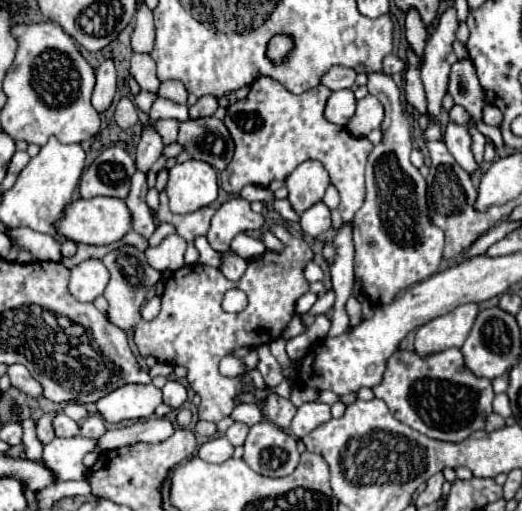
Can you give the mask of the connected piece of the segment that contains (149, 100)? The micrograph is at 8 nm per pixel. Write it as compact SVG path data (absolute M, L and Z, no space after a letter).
M142 90L136 98L134 98L134 102L136 102L136 106L140 108L140 110L144 110L144 112L148 112L150 108L152 108L152 104L154 104L154 100L156 100L158 96L156 94L152 94L152 92L146 92L146 90Z

